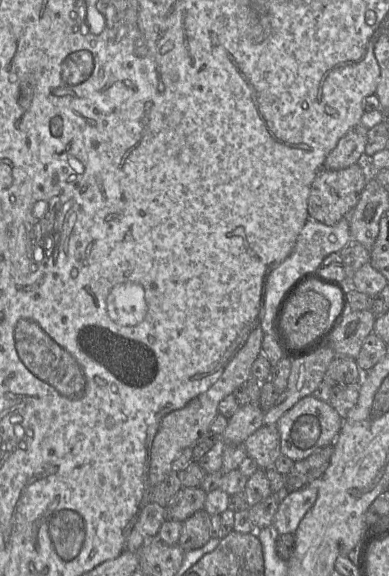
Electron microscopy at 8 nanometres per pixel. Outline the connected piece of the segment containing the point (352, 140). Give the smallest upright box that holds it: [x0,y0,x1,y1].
[323,122,368,170]

